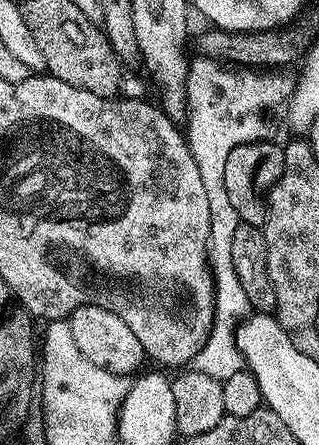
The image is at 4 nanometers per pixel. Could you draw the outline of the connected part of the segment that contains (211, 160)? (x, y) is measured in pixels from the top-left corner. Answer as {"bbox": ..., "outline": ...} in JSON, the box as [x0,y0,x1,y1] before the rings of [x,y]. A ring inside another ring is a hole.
{"bbox":[184,56,290,382],"outline":[[[201,56],[195,57],[190,63],[184,133],[196,160],[196,168],[200,168],[200,180],[204,180],[204,192],[208,196],[210,235],[206,260],[214,280],[214,326],[210,330],[210,339],[202,346],[192,366],[218,382],[223,382],[226,375],[243,369],[242,355],[234,342],[234,331],[238,329],[239,321],[252,310],[232,264],[232,239],[239,220],[236,208],[232,208],[232,200],[228,200],[228,192],[224,192],[224,164],[232,148],[266,140],[266,131],[270,126],[263,124],[263,120],[255,114],[258,108],[277,109],[282,105],[283,98],[290,94],[290,89],[289,82],[277,82],[271,77],[225,74]]]}

